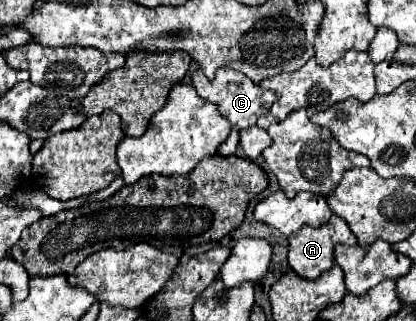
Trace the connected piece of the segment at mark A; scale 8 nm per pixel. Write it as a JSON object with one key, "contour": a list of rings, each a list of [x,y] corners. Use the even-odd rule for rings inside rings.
{"contour":[[[333,215],[329,219],[329,223],[319,227],[319,229],[313,229],[313,227],[305,225],[289,239],[289,265],[303,279],[317,279],[319,275],[327,273],[333,267],[333,249],[339,243],[343,243],[343,245],[357,245],[357,239],[355,239],[355,235],[349,229],[345,219]]]}

